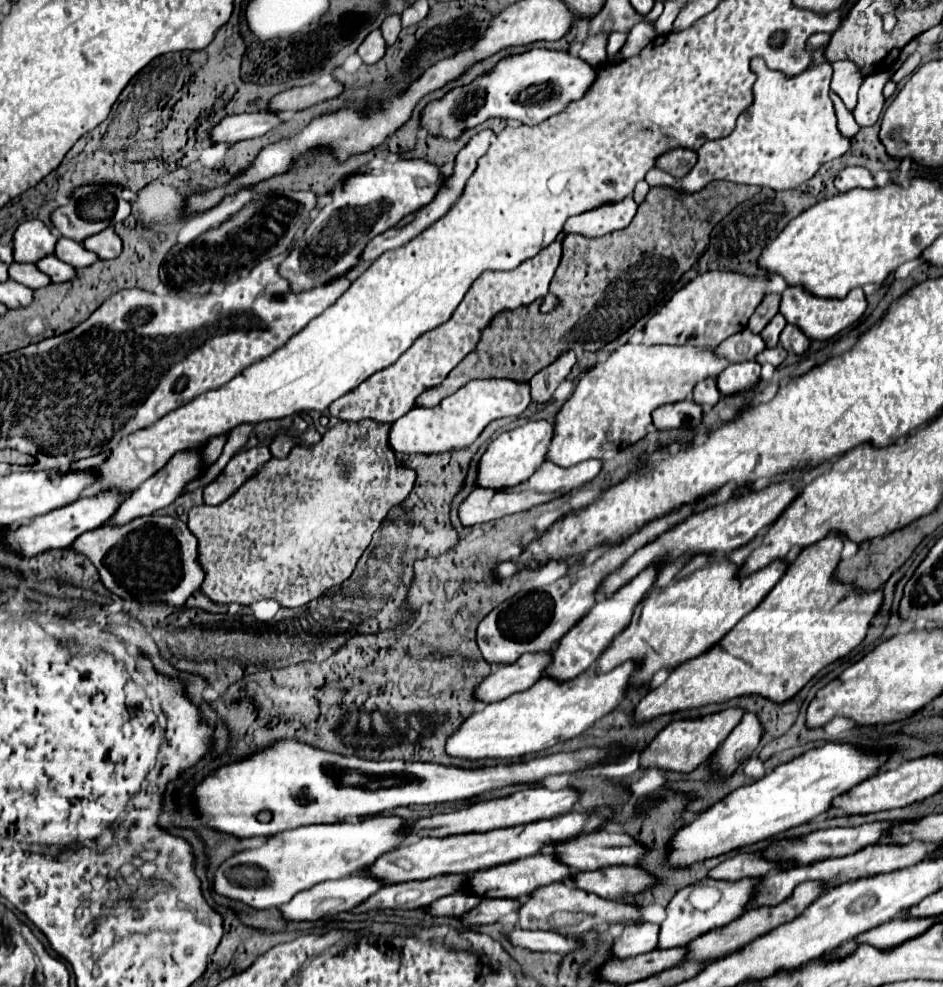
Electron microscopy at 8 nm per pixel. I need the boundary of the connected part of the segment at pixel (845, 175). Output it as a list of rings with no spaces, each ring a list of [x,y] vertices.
[[[861,166],[843,168],[835,180],[835,188],[839,192],[853,190],[853,188],[873,188],[873,186],[875,186],[875,182],[873,182],[871,172],[867,168],[861,168]]]

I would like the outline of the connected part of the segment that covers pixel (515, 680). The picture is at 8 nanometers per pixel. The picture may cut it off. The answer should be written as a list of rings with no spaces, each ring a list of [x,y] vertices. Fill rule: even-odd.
[[[533,652],[525,654],[513,664],[503,668],[495,668],[477,688],[475,696],[485,704],[507,698],[515,692],[523,692],[531,688],[545,672],[545,664],[549,664],[549,652]]]

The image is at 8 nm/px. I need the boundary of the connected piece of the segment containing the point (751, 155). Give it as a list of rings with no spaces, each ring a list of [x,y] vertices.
[[[755,58],[751,68],[757,74],[757,82],[753,84],[753,104],[741,112],[735,130],[725,138],[705,142],[697,152],[689,148],[673,148],[665,152],[665,156],[657,156],[655,168],[649,172],[651,186],[671,186],[693,194],[713,180],[731,180],[737,184],[787,190],[809,180],[821,164],[847,152],[847,138],[841,136],[837,122],[833,122],[833,106],[823,102],[823,96],[829,94],[833,72],[829,62],[809,64],[809,68],[797,76],[769,70],[761,58]]]

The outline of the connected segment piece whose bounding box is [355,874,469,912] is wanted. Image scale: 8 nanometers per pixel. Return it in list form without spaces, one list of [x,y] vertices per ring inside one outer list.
[[[435,876],[429,880],[409,880],[405,884],[393,884],[393,888],[383,888],[377,894],[373,894],[369,900],[365,900],[361,906],[355,908],[355,912],[365,912],[371,908],[397,908],[397,910],[409,910],[427,906],[435,900],[439,900],[445,894],[453,894],[455,890],[465,888],[469,876]]]

